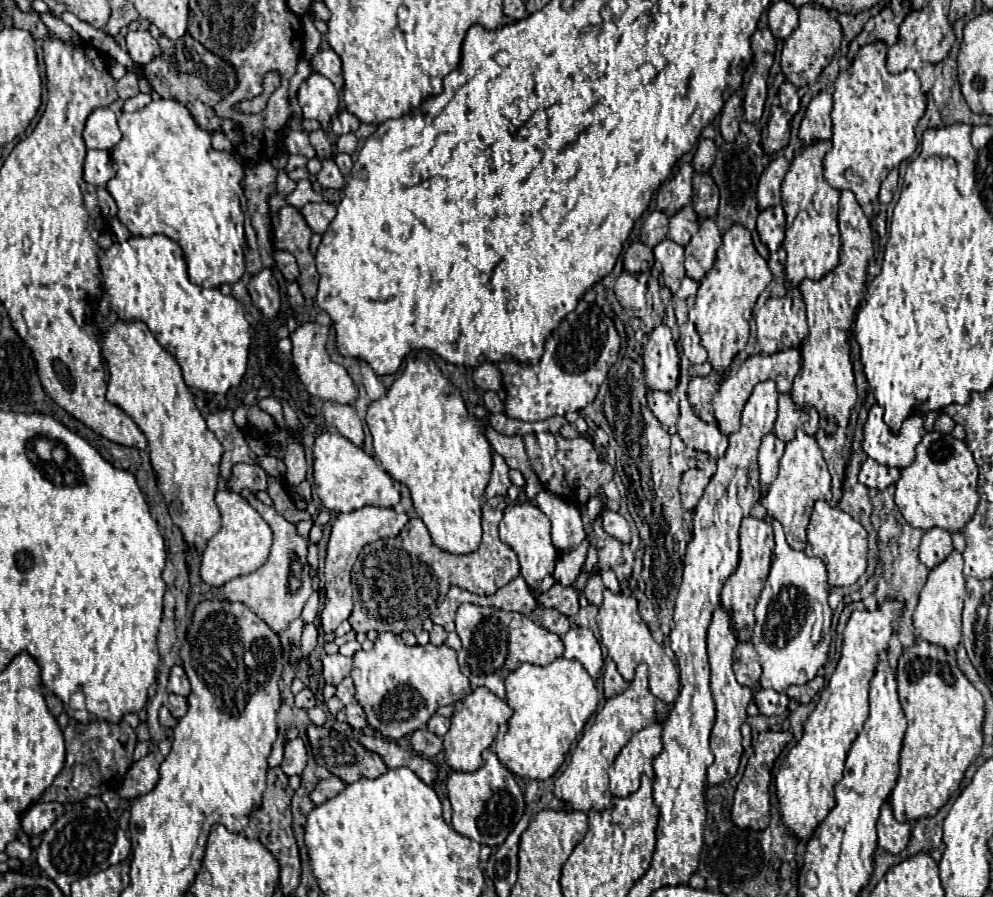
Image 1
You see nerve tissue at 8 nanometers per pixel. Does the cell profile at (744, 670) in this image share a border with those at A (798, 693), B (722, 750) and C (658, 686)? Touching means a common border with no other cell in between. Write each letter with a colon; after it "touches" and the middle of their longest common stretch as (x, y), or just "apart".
A: apart
B: touches (734, 672)
C: apart

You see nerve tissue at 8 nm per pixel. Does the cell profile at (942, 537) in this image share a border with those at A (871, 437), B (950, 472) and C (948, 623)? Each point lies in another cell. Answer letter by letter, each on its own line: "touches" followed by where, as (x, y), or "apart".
A: apart
B: touches (939, 527)
C: touches (942, 560)

